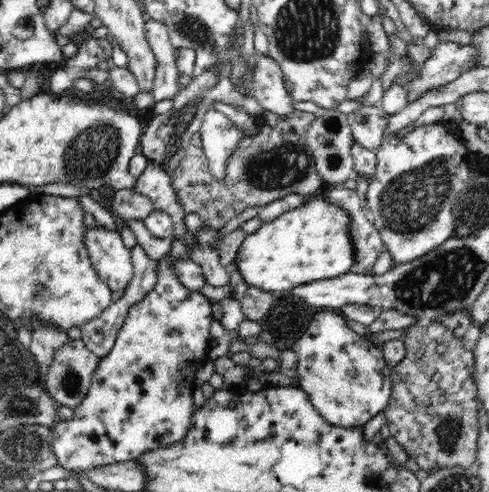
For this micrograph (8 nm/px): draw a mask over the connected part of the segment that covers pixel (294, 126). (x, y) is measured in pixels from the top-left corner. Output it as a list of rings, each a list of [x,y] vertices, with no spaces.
[[[297,111],[293,116],[287,116],[285,120],[279,117],[279,122],[277,122],[277,126],[275,128],[268,128],[268,126],[262,126],[260,123],[257,124],[260,127],[260,131],[256,135],[252,136],[244,136],[241,138],[241,142],[239,142],[239,148],[233,152],[233,156],[227,160],[227,178],[223,180],[223,182],[217,182],[213,175],[210,173],[208,167],[208,160],[205,156],[203,147],[202,147],[202,139],[198,134],[193,134],[193,138],[191,138],[191,144],[187,146],[187,152],[185,152],[185,156],[181,158],[177,168],[170,174],[171,184],[173,190],[176,192],[178,197],[180,198],[180,204],[184,208],[184,212],[194,212],[200,216],[200,219],[203,221],[204,225],[209,227],[215,227],[215,229],[222,229],[232,218],[235,218],[240,212],[243,212],[246,208],[255,206],[255,205],[263,205],[269,204],[274,200],[279,200],[283,198],[287,194],[290,193],[299,193],[305,196],[310,195],[312,192],[316,192],[317,189],[324,186],[325,182],[322,180],[321,175],[317,173],[317,165],[313,156],[313,151],[309,149],[309,145],[307,142],[307,127],[312,122],[312,120],[317,116],[317,111],[313,112],[305,112],[305,111]]]

